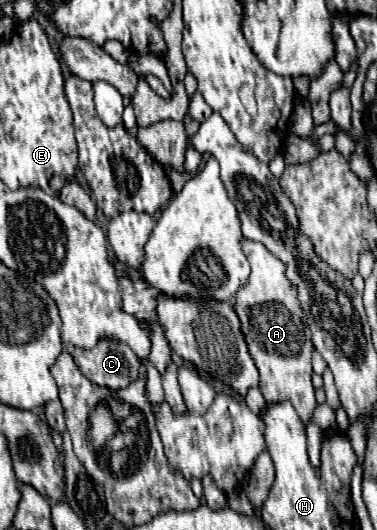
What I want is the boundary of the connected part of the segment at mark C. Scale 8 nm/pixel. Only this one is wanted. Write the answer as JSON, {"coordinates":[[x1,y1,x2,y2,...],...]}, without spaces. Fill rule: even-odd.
{"coordinates":[[104,338,90,350,74,348,72,358,80,372,94,384,120,390,138,380,140,358,118,340]]}

